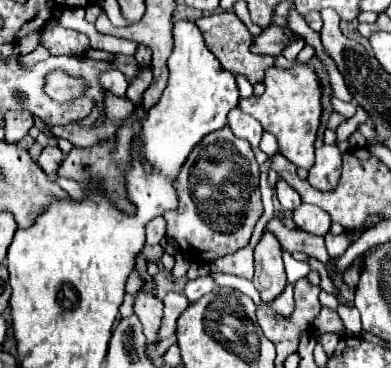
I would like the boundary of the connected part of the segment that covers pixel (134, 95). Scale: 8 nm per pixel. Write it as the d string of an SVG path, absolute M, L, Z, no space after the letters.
M140 66L141 71L135 79L131 80L127 88L127 97L133 101L134 105L139 105L142 103L142 95L149 87L151 83L151 68Z

